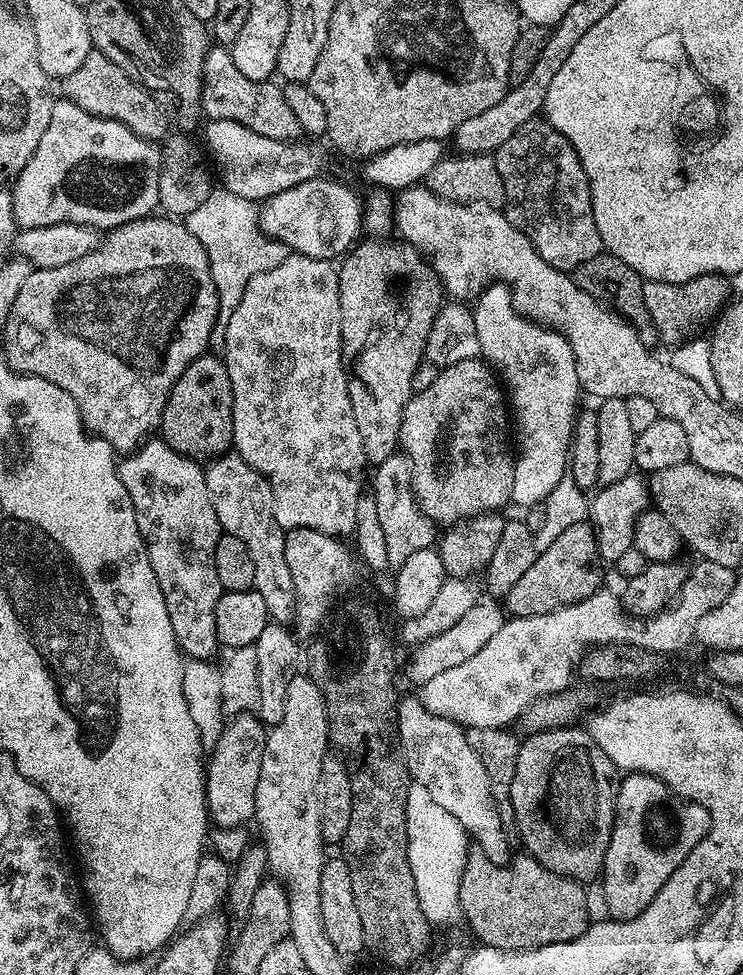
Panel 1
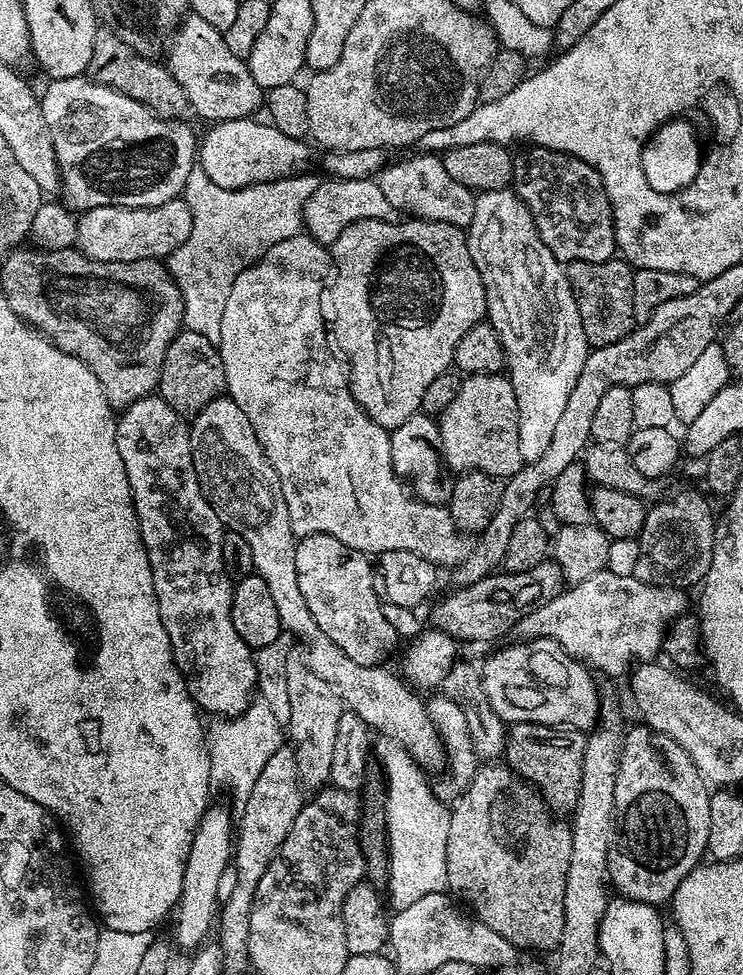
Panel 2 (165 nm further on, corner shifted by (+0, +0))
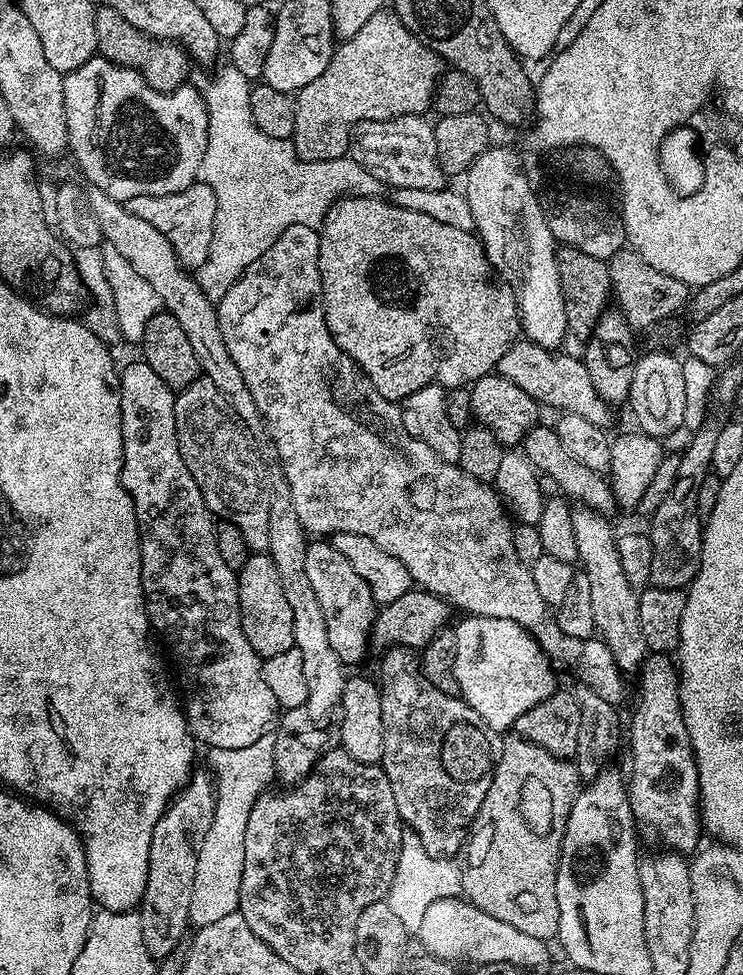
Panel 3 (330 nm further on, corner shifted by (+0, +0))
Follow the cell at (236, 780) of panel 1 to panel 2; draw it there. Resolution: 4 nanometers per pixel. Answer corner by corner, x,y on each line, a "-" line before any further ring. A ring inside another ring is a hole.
210,806
202,814
186,858
186,870
182,878
180,902
174,909
176,940
184,948
197,949
204,941
211,924
218,916
218,901
221,899
220,883
224,871
229,871
234,858
234,816
224,808

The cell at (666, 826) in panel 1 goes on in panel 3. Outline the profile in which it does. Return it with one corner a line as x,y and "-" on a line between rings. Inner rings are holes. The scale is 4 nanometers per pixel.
649,652
638,669
640,680
640,709
632,716
632,777
626,780
628,801
633,821
639,835
656,840
665,849
681,854
697,851
702,837
700,819
700,783
698,766
692,753
690,734
686,730
684,715
680,709
680,673
675,659
667,652

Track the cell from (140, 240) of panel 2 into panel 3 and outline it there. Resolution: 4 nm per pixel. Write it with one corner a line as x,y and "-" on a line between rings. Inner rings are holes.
197,182
174,194
130,198
126,203
130,214
138,214
138,218
150,222
150,226
156,227
161,234
166,234
166,242
174,246
185,268
195,270
202,266
202,262
206,262
210,254
210,242
214,238
214,214
216,213
214,190
210,190
210,186

